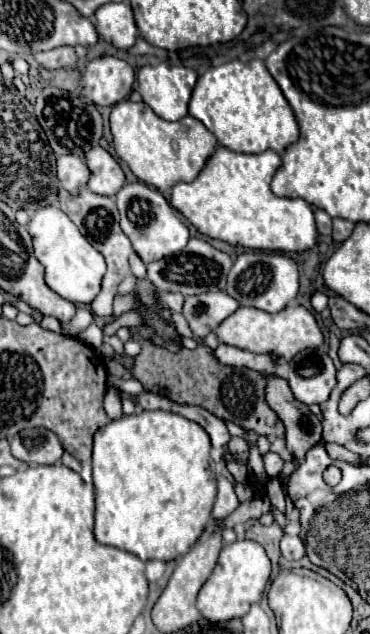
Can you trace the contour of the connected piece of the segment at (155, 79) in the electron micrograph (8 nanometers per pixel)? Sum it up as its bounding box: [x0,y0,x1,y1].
[138,61,198,121]

